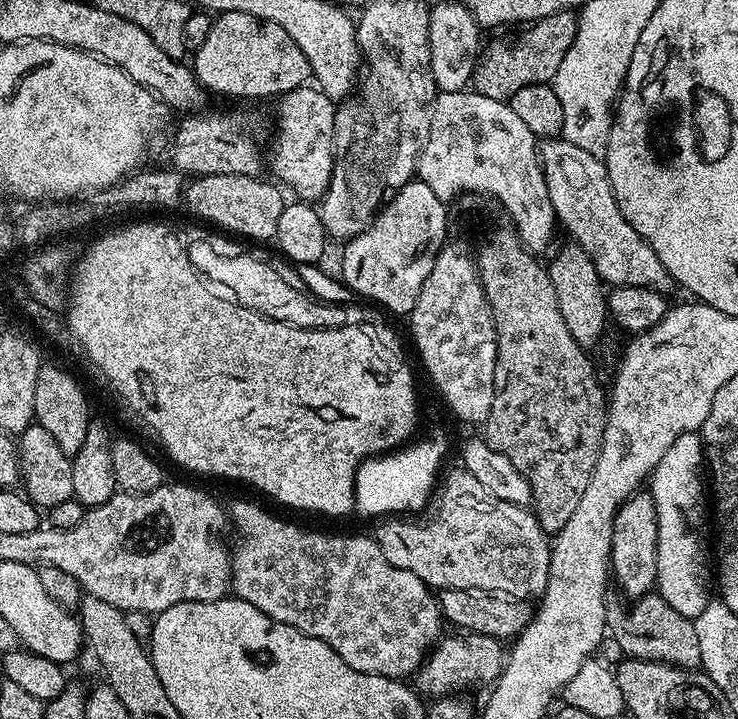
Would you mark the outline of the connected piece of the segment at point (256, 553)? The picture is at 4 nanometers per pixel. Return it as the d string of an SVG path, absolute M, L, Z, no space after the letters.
M252 500L234 501L232 512L230 508L230 524L231 520L233 526L236 527L237 534L240 535L240 541L236 544L236 552L234 548L234 555L230 560L232 564L230 588L235 599L250 602L250 606L262 610L262 614L266 614L286 626L294 626L298 630L302 630L302 634L326 642L326 646L333 648L338 654L338 658L342 658L342 662L346 662L346 666L358 670L362 674L389 676L391 680L409 678L408 676L415 677L425 666L425 661L429 659L433 649L441 643L442 637L445 635L443 632L444 626L446 627L446 619L443 609L440 608L437 593L429 588L426 582L422 582L422 578L418 578L418 574L410 574L410 570L402 570L389 562L386 554L382 554L382 550L371 535L339 536L336 532L315 532L314 529L303 528L302 525L295 524L292 520L279 520L274 513L267 512L262 505L255 504Z

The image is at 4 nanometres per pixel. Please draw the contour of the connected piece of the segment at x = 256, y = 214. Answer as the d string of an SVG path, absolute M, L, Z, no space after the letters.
M234 174L199 176L193 179L194 182L187 191L183 191L182 204L185 204L198 219L209 220L210 223L217 224L236 236L245 236L248 240L271 241L278 230L278 220L282 218L286 197L275 183L267 184L260 179Z

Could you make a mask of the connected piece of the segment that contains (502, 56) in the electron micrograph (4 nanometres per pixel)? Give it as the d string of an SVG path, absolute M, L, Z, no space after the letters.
M575 11L559 12L536 21L517 44L496 44L489 52L487 49L472 73L471 87L486 98L508 102L518 90L522 90L522 86L551 82L558 74L558 66L562 66L562 58L566 58L566 50L570 50L574 42L576 18Z

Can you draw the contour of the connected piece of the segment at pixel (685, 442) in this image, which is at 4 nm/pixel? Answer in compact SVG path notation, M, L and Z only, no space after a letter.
M696 432L674 438L674 446L662 454L662 462L650 477L650 495L658 526L658 570L655 591L678 614L695 618L708 605L708 556L704 553L704 492L706 496L706 453Z

